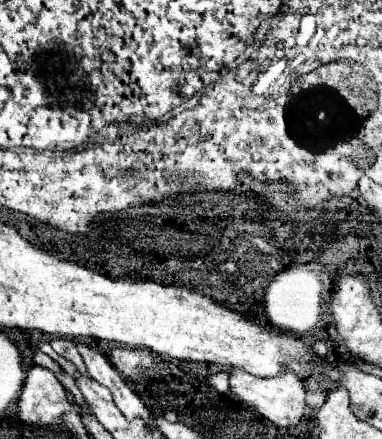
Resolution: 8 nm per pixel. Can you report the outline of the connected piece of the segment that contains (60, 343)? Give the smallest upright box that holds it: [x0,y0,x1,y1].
[51,339,90,377]

